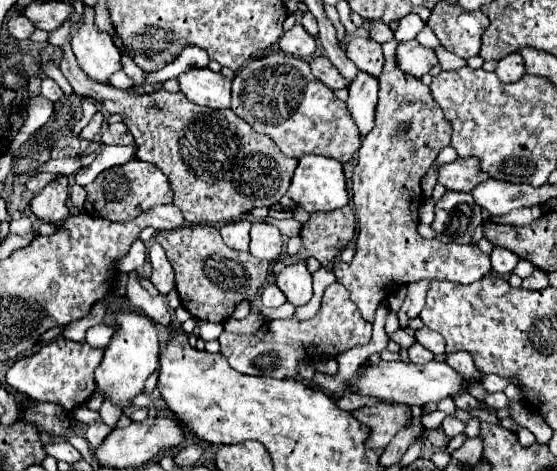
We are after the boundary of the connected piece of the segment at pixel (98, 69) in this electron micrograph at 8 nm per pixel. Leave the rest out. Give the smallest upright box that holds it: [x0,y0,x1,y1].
[72,8,122,84]

